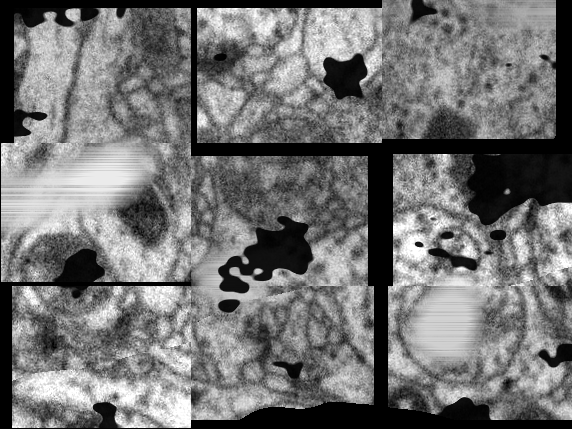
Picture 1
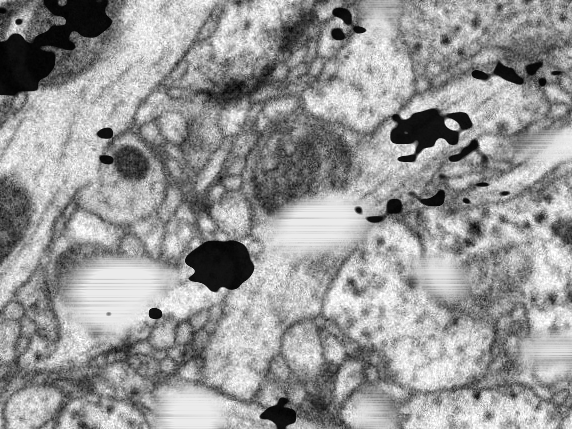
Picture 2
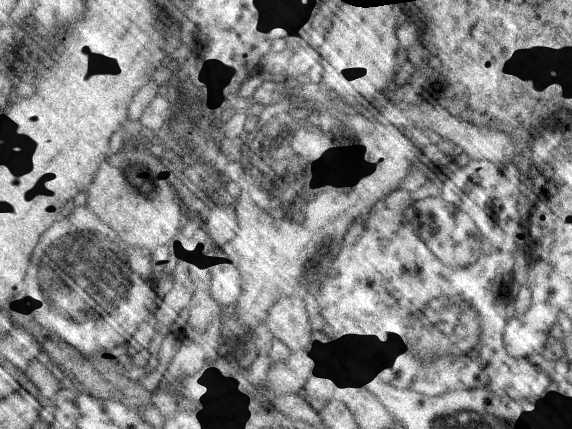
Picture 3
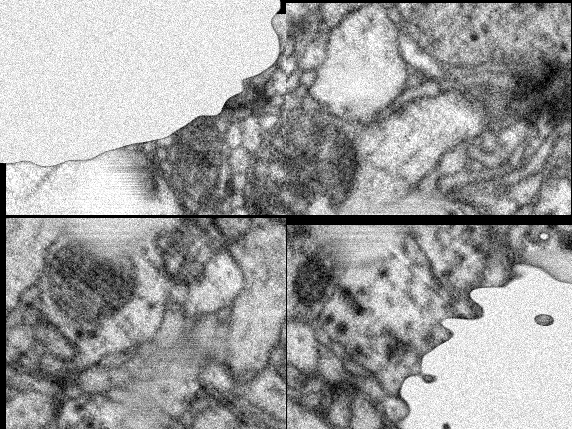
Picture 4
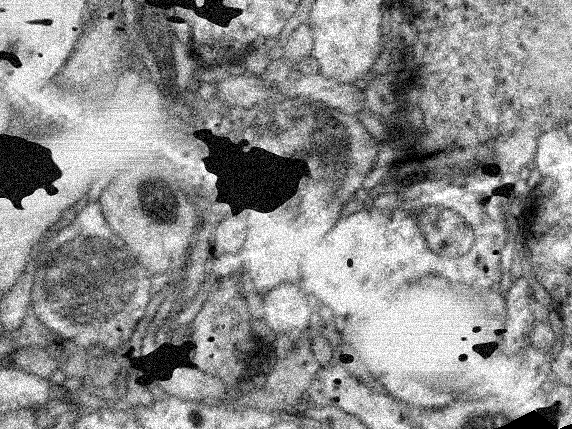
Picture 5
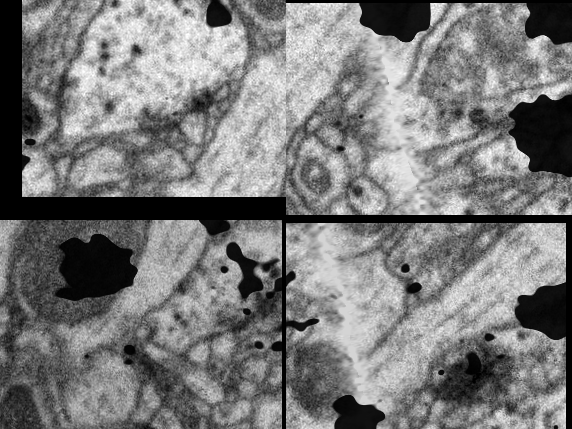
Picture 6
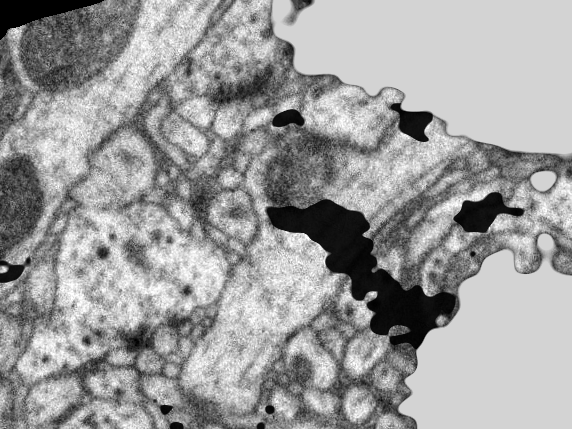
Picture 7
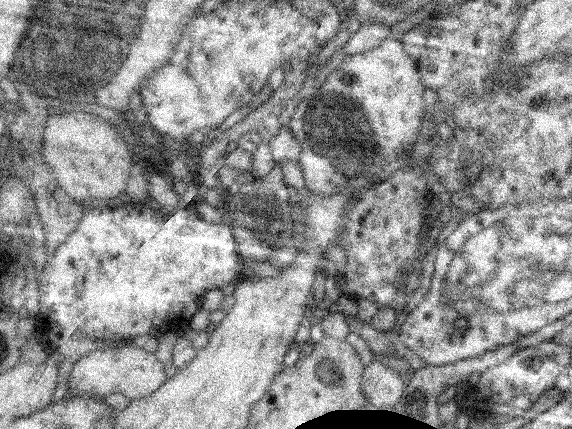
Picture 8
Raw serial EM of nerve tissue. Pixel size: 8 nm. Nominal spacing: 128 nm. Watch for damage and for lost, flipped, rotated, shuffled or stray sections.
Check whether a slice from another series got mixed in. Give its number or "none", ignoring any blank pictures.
none

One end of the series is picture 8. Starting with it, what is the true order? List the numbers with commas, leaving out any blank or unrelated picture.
8, 6, 7, 2, 4, 3, 5, 1

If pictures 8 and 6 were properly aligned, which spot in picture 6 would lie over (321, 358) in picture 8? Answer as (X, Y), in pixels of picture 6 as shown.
(316, 167)

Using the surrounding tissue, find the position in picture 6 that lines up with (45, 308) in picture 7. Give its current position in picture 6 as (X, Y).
(69, 88)

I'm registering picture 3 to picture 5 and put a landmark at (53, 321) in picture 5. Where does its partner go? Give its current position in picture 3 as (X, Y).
(45, 316)

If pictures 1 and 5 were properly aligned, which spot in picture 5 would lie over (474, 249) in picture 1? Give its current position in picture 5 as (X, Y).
(469, 230)

